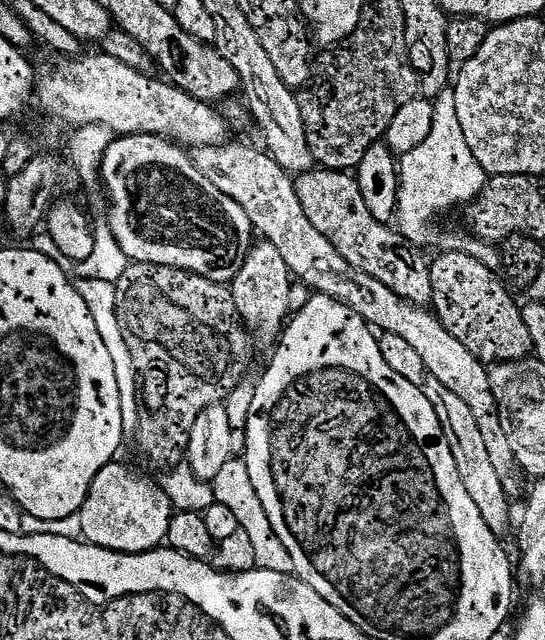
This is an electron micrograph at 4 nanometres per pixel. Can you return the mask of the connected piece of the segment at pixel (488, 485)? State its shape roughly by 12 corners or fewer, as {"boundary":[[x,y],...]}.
{"boundary":[[430,379],[432,399],[466,494],[503,539],[512,506],[475,418]]}

